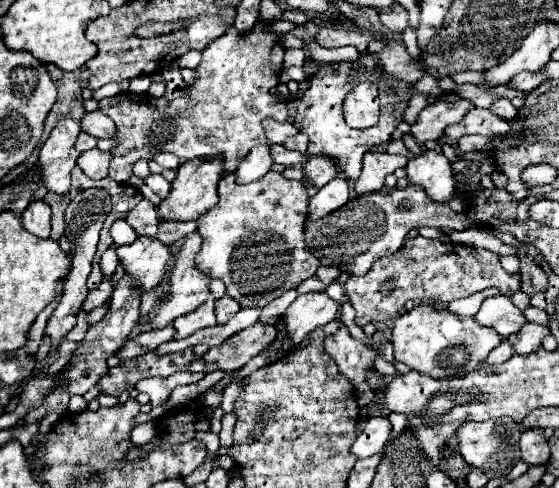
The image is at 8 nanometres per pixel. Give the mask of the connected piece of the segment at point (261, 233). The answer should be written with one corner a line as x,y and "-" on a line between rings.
270,170
264,178
240,186
236,174
224,174
218,194
220,202
198,220
202,250
196,256
196,266
210,278
220,278
242,308
262,308
316,272
320,260
304,242
308,194
302,182
286,180

